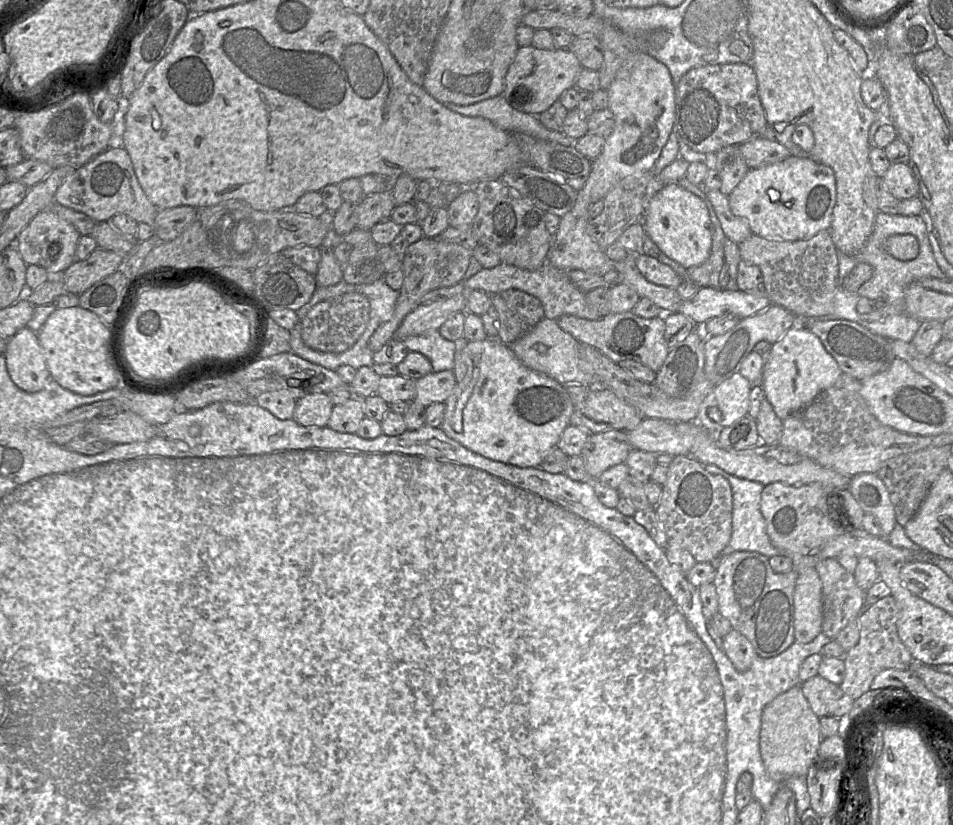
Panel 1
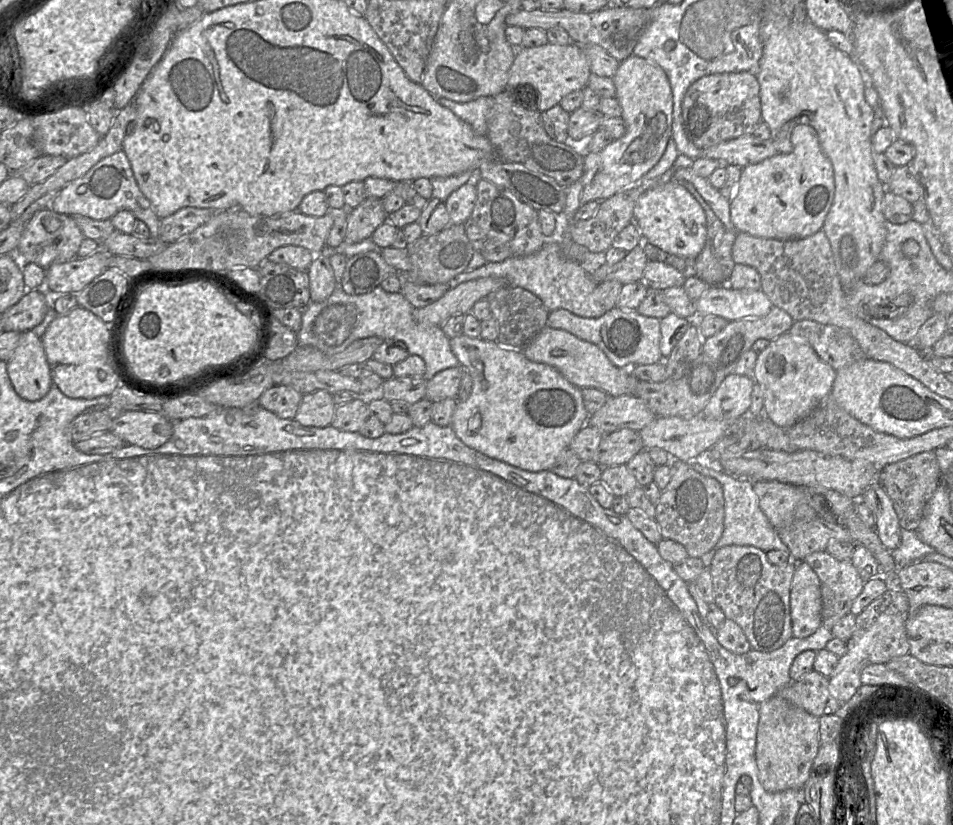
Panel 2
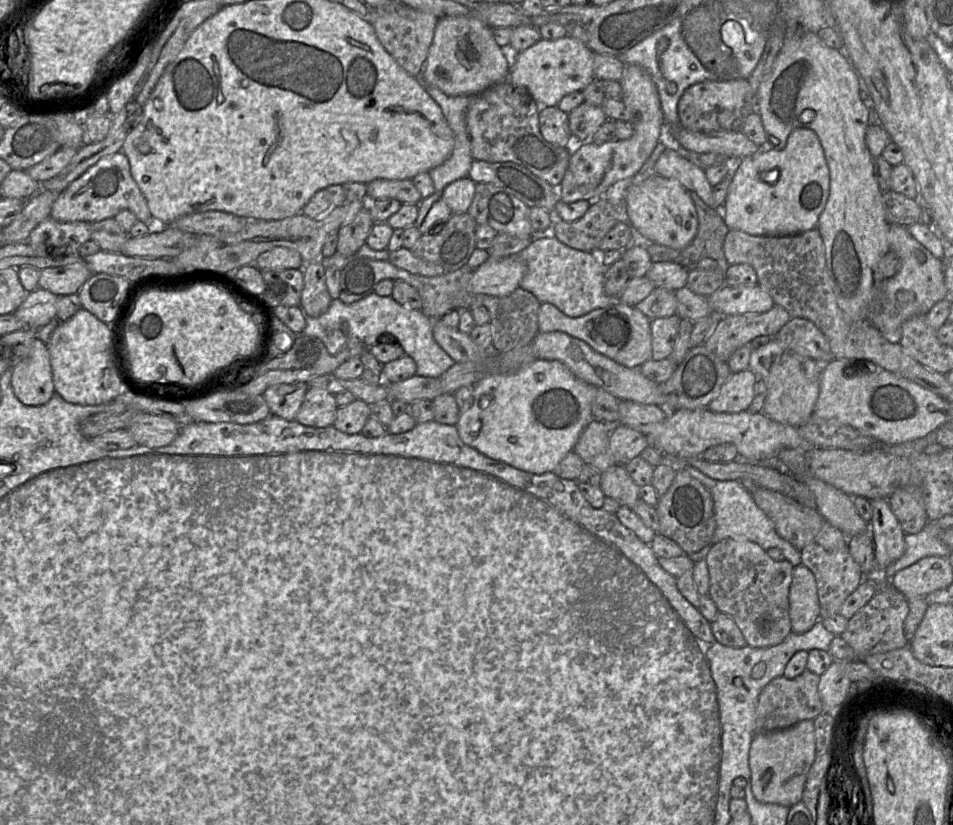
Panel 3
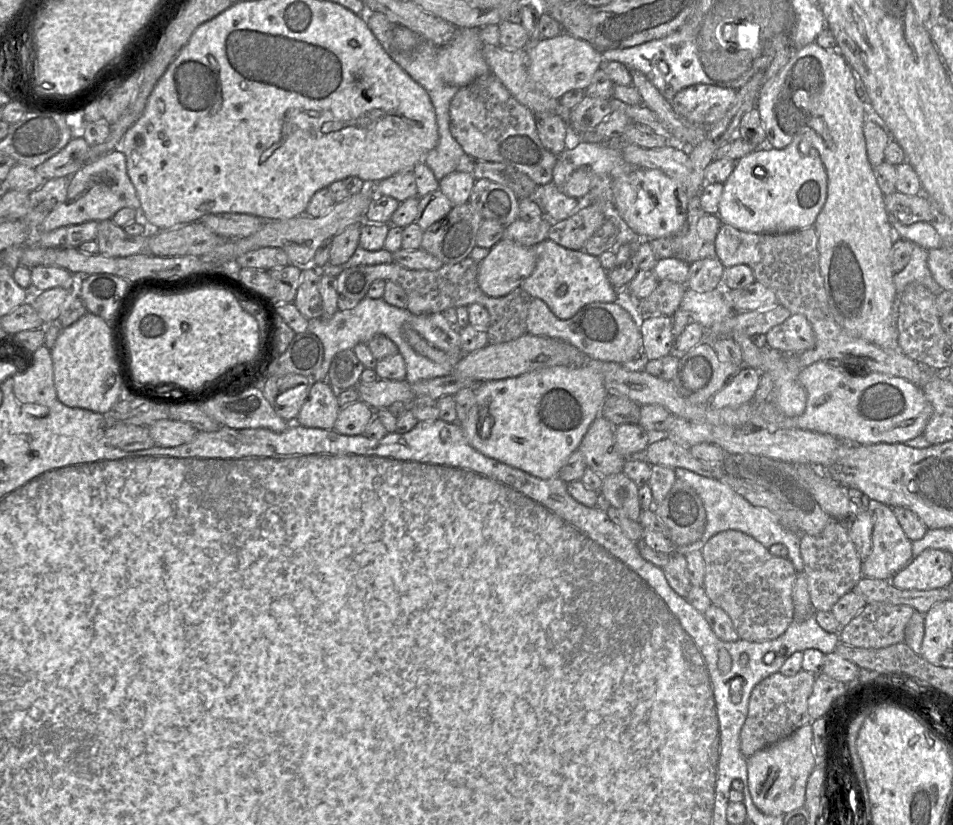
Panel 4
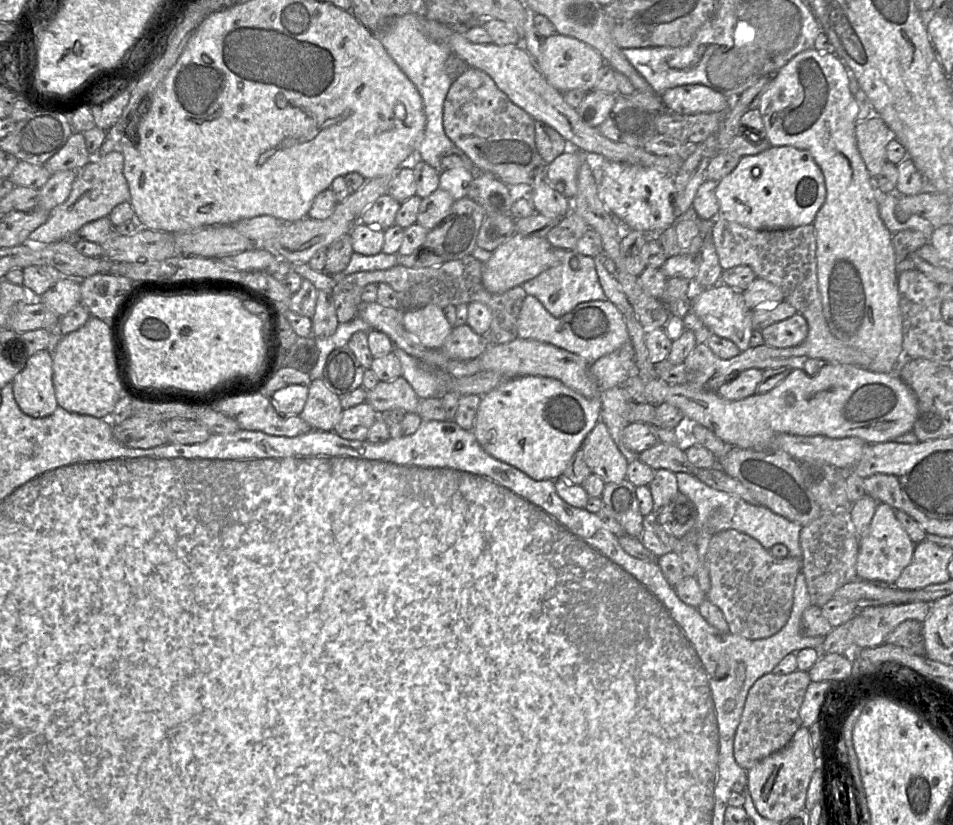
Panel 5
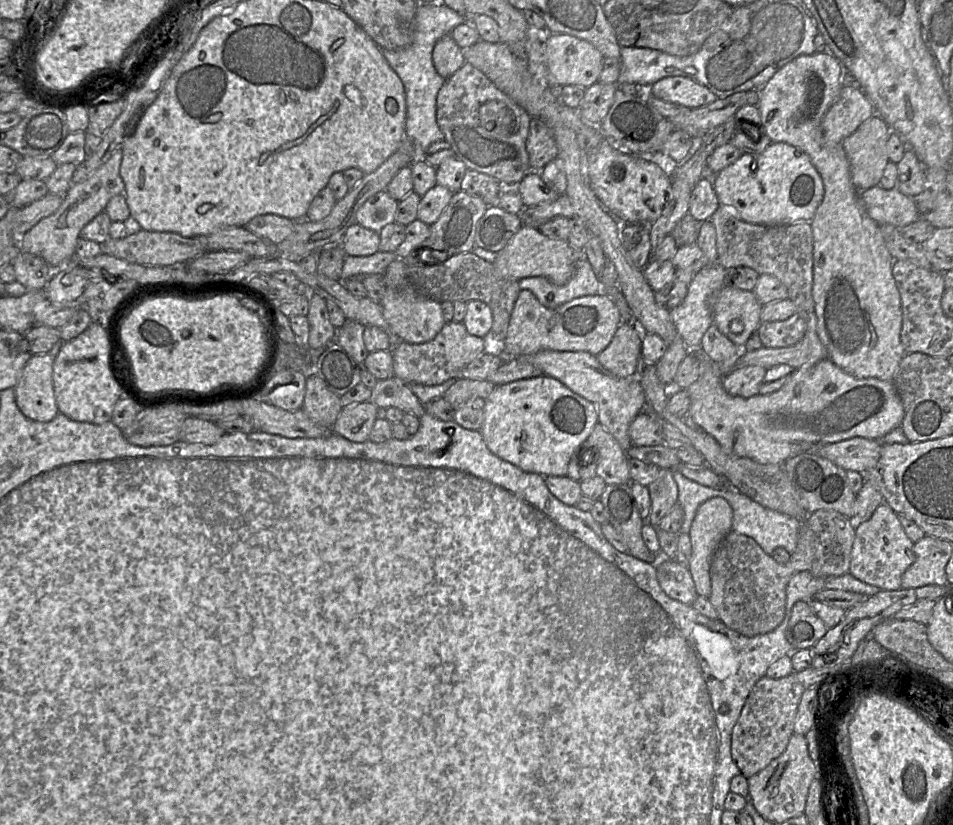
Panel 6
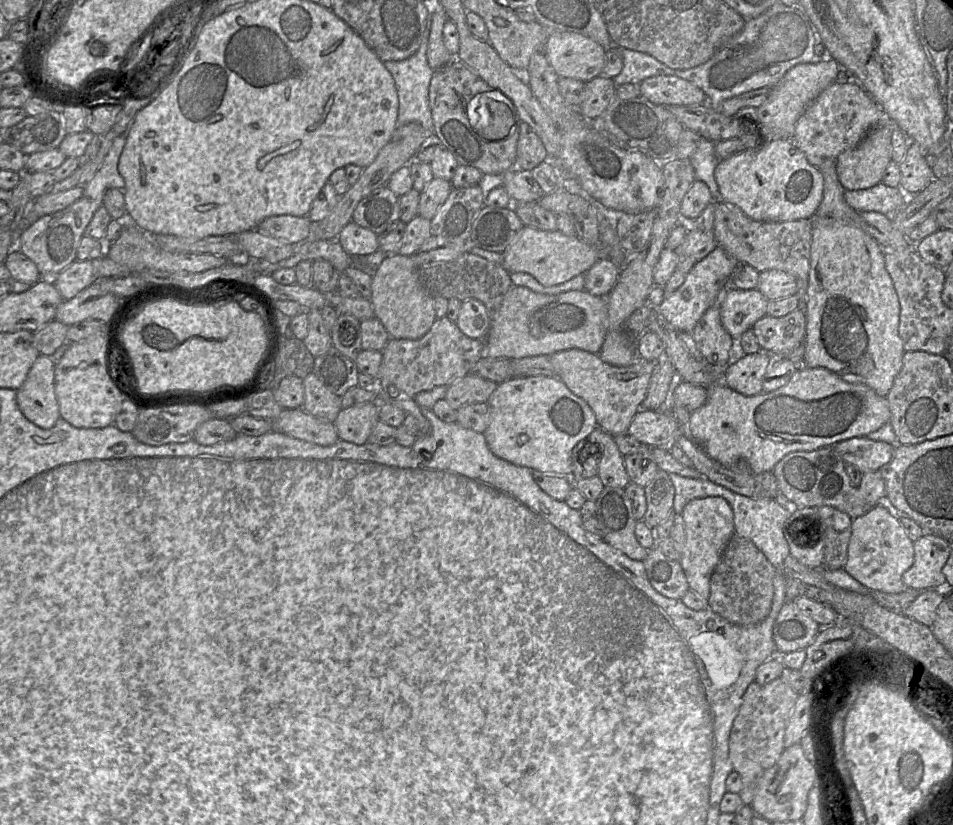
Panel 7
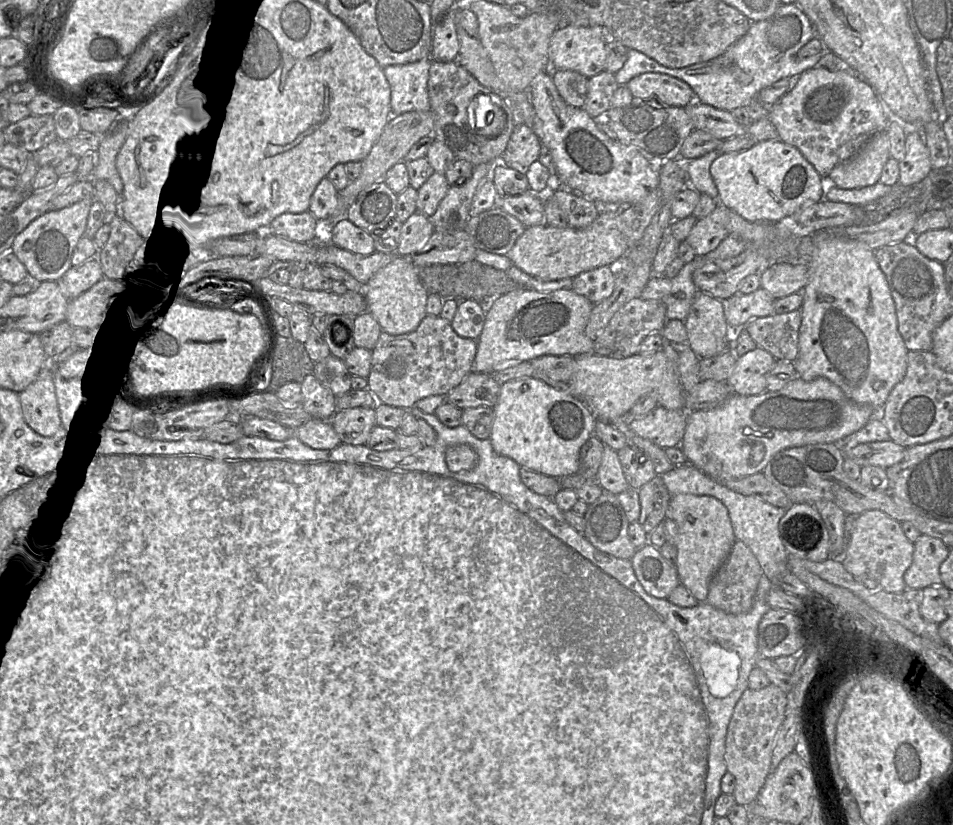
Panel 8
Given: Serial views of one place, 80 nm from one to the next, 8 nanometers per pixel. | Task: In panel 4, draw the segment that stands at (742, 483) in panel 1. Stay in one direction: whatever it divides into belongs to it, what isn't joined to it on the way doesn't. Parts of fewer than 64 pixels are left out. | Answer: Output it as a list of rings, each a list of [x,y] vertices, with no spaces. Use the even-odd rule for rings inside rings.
[[[684,468],[674,469],[678,479],[692,487],[701,498],[706,511],[706,527],[702,537],[689,545],[679,546],[676,552],[684,555],[697,550],[702,550],[707,541],[715,534],[725,530],[738,530],[750,535],[769,549],[774,544],[784,544],[788,549],[788,558],[795,570],[803,572],[803,559],[800,552],[801,534],[785,528],[779,519],[765,507],[757,507],[750,504],[744,497],[734,491],[729,485],[722,483],[719,479],[712,479]]]

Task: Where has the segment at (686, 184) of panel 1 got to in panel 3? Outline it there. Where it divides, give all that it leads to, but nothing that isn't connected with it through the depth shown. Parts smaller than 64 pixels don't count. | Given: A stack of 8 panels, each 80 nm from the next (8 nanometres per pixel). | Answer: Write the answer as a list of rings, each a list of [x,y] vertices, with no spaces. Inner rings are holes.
[[[689,191],[689,194],[694,202],[698,219],[698,228],[693,240],[681,249],[674,249],[668,246],[646,241],[645,248],[650,255],[652,262],[673,262],[683,266],[687,270],[696,268],[706,270],[720,269],[724,275],[730,264],[725,258],[723,243],[730,229],[721,217],[721,210],[709,207],[695,191]]]

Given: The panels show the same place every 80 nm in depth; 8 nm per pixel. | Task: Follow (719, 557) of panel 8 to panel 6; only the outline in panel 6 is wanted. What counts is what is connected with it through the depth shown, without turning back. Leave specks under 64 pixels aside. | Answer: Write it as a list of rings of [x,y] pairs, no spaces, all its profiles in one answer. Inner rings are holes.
[[[722,497],[710,498],[697,509],[690,527],[689,536],[692,544],[692,555],[688,569],[695,583],[698,595],[708,598],[711,593],[710,565],[712,557],[725,536],[732,531],[733,509]]]

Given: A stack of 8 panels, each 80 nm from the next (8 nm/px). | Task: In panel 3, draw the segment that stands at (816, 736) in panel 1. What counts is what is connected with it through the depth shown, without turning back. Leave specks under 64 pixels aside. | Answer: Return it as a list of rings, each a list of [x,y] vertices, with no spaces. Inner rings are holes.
[[[804,720],[784,730],[756,733],[749,756],[752,791],[755,798],[761,803],[786,807],[801,802],[808,774],[815,759],[814,720]]]

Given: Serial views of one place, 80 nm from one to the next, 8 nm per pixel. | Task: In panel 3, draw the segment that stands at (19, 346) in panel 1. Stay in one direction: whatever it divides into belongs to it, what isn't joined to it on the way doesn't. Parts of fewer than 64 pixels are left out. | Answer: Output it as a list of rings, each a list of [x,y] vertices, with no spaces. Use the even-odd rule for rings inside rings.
[[[36,338],[27,357],[12,366],[12,388],[25,405],[40,406],[55,393],[46,343]]]

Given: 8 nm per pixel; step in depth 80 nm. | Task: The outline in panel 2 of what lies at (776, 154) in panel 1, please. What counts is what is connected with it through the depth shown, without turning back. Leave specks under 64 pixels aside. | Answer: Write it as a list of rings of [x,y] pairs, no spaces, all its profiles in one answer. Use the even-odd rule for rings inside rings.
[[[743,134],[701,150],[703,157],[718,160],[721,164],[733,164],[742,168],[779,153],[771,140],[763,140],[752,134]]]

